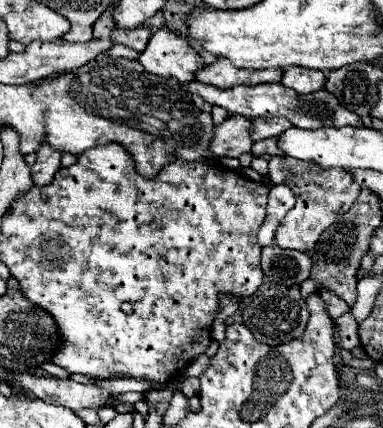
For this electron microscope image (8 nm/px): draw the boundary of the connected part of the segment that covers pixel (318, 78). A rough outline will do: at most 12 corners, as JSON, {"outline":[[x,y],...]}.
{"outline":[[286,68],[282,84],[298,94],[322,90],[326,76],[308,68]]}

